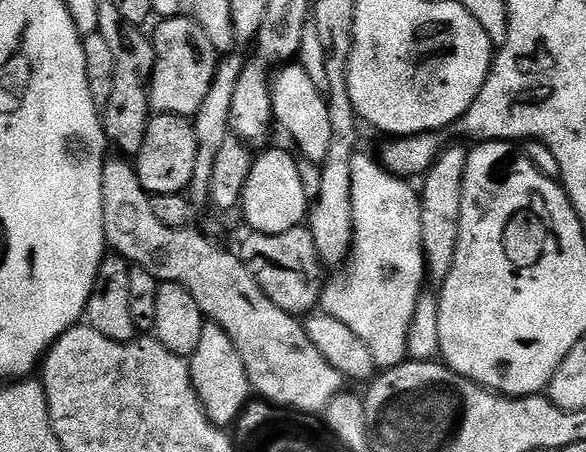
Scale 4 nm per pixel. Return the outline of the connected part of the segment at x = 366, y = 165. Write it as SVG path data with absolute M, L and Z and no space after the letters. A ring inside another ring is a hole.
M357 153L350 165L352 178L352 200L354 201L354 241L352 254L343 268L341 279L325 286L319 306L323 314L342 321L370 349L377 368L396 367L409 358L407 335L414 321L415 307L422 294L420 282L426 279L424 250L422 249L422 205L419 190L411 187L407 178L393 175L383 162L371 159L364 153Z

